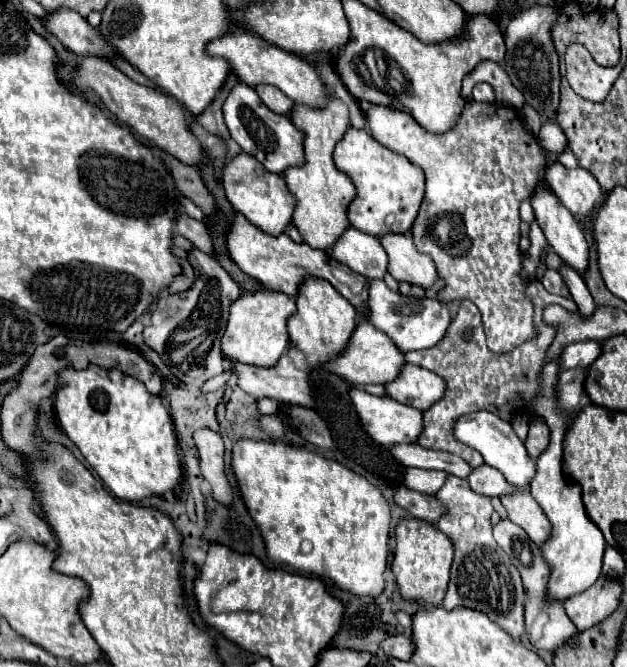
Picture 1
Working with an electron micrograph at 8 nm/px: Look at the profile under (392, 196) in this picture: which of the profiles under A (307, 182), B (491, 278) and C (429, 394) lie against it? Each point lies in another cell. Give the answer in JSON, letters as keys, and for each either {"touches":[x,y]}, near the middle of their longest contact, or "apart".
{"A":{"touches":[346,175]},"B":{"touches":[408,161]},"C":"apart"}

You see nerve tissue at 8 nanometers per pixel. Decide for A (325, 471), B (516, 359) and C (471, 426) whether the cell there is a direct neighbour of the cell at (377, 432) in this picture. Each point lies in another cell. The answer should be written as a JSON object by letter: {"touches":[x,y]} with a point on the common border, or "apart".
{"A":"apart","B":{"touches":[421,429]},"C":"apart"}

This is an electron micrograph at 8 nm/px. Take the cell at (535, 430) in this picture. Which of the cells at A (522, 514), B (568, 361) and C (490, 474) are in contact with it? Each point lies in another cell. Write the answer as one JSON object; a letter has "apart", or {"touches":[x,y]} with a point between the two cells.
{"A":"apart","B":"apart","C":"apart"}

